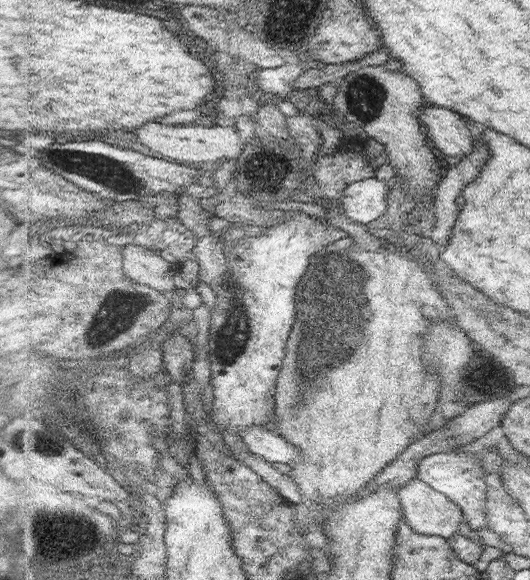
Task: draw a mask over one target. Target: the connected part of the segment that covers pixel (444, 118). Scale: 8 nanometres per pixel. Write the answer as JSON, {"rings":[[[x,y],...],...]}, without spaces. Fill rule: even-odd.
{"rings":[[[427,102],[417,114],[428,137],[447,155],[462,159],[475,150],[474,140],[466,126],[466,117],[461,113]]]}

